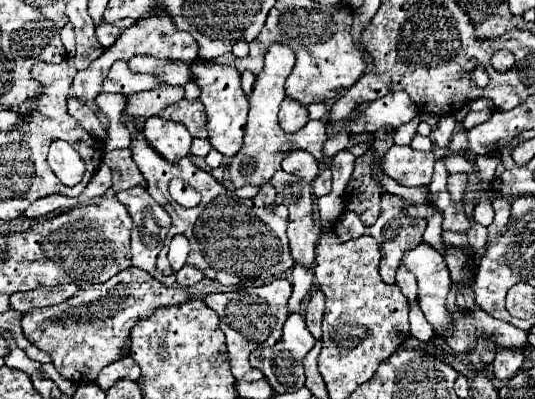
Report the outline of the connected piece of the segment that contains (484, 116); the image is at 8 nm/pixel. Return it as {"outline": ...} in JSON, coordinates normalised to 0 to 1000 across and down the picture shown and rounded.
{"outline":[[[907,273],[907,278],[895,278],[895,283],[884,283],[884,278],[880,278],[880,283],[873,288],[873,298],[865,303],[865,318],[869,318],[869,323],[880,323],[880,318],[892,318],[892,313],[907,308],[907,303],[910,303],[910,298],[918,293],[918,283],[921,283],[918,273]]]}

